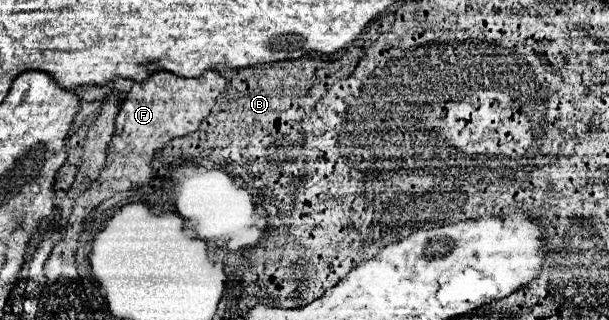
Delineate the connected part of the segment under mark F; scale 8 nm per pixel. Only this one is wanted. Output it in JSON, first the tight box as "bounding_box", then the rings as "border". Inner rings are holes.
{"bounding_box":[97,69,227,199],"border":[[[159,69],[151,73],[145,81],[135,83],[127,93],[115,121],[115,135],[107,147],[107,161],[97,181],[99,189],[107,187],[107,191],[101,191],[99,197],[105,199],[119,191],[127,191],[131,187],[141,187],[149,183],[153,153],[163,149],[173,137],[197,131],[199,123],[209,115],[215,103],[215,93],[219,97],[225,91],[225,87],[227,81],[215,69],[209,69],[195,79],[177,77],[165,69]]]}

